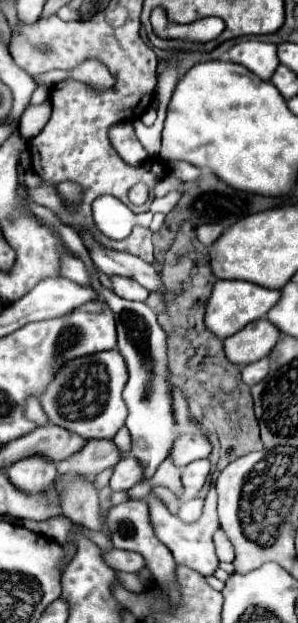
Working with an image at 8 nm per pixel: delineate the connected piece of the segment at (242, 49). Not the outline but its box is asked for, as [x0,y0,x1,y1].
[228,41,280,81]

